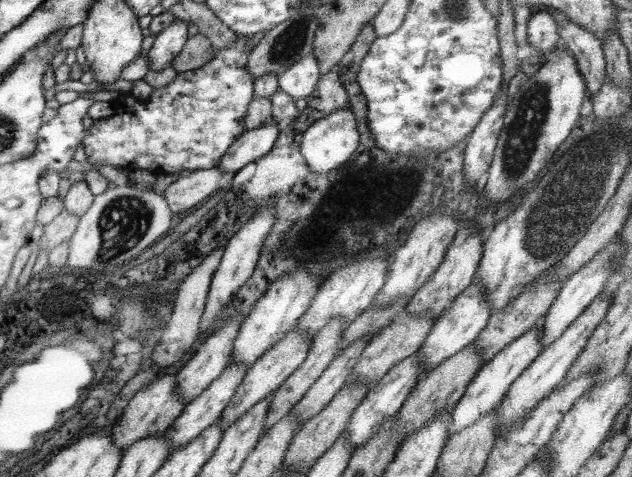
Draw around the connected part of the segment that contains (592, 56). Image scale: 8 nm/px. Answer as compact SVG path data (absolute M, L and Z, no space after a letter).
M569 18L560 26L565 46L576 58L577 66L585 77L589 89L589 98L592 100L606 79L606 61L603 45L593 32L584 30L574 24Z

